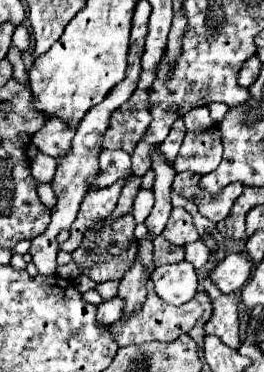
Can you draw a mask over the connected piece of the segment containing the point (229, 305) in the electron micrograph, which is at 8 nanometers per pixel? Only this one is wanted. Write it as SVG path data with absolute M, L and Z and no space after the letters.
M210 279L204 281L204 291L210 295L214 313L210 321L204 325L206 335L216 335L222 339L232 349L240 347L240 337L238 337L238 301L236 295L224 295L216 289L216 285L210 283Z

